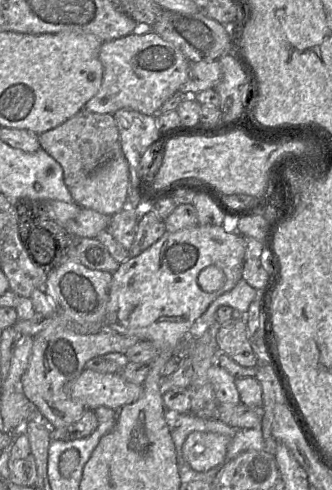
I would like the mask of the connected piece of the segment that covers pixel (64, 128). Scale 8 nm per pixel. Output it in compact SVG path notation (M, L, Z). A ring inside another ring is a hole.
M84 108L64 123L39 134L39 143L62 166L67 187L74 186L99 166L122 154L113 114L93 113Z

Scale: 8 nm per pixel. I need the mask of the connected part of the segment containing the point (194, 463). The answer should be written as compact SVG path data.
M191 432L183 444L183 458L194 471L220 468L227 460L231 438L214 432Z

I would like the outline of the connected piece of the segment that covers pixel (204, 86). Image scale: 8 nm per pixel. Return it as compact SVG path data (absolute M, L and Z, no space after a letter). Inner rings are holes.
M219 60L190 62L189 77L179 88L179 94L192 96L198 92L215 88L222 79Z

